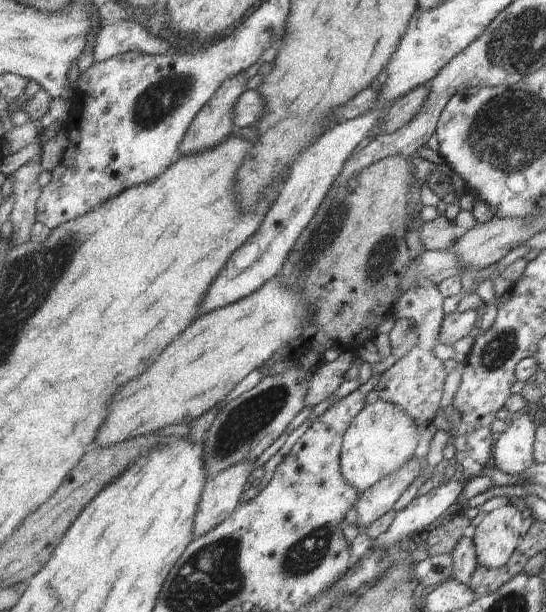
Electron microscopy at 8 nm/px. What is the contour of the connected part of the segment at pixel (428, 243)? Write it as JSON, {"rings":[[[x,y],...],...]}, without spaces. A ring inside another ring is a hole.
{"rings":[[[438,216],[433,221],[421,224],[419,234],[421,234],[421,242],[425,244],[427,251],[441,251],[455,248],[461,232],[455,221]]]}

